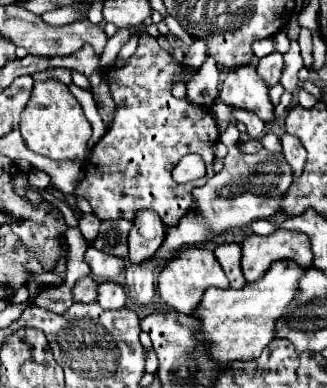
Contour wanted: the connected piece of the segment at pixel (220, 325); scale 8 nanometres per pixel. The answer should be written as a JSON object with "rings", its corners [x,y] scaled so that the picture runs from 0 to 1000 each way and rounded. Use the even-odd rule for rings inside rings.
{"rings":[[[841,673],[792,724],[749,729],[737,745],[645,740],[621,760],[596,817],[621,822],[621,869],[639,879],[639,910],[664,930],[768,930],[847,869],[847,827],[865,817],[890,776],[920,755],[914,719],[939,704],[902,673]]]}

